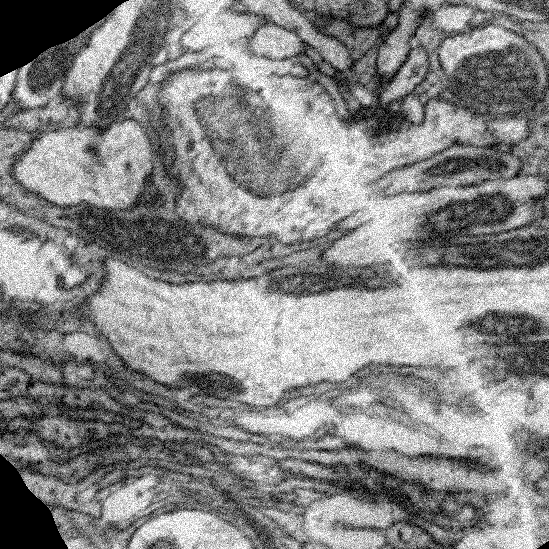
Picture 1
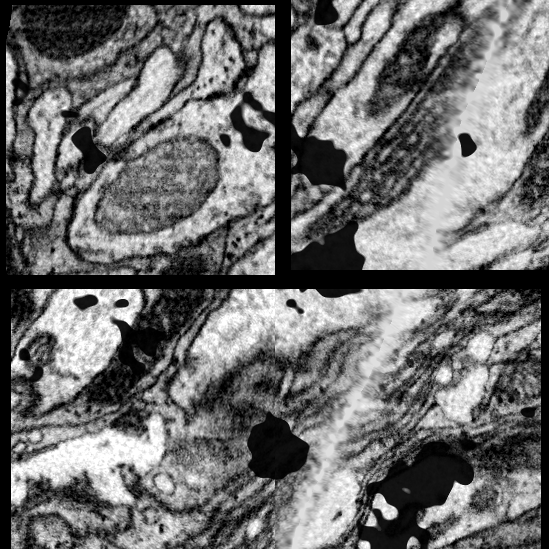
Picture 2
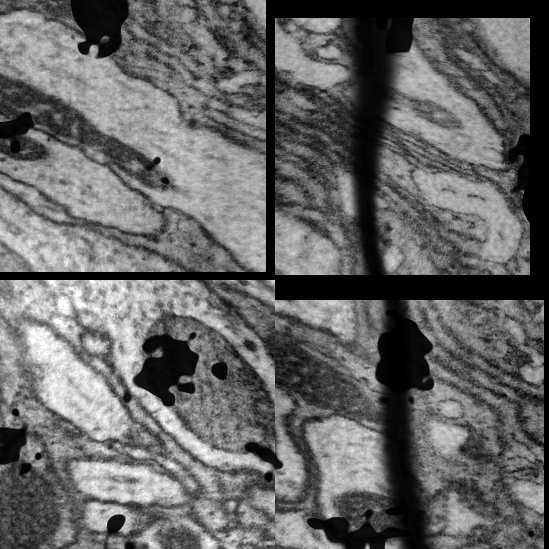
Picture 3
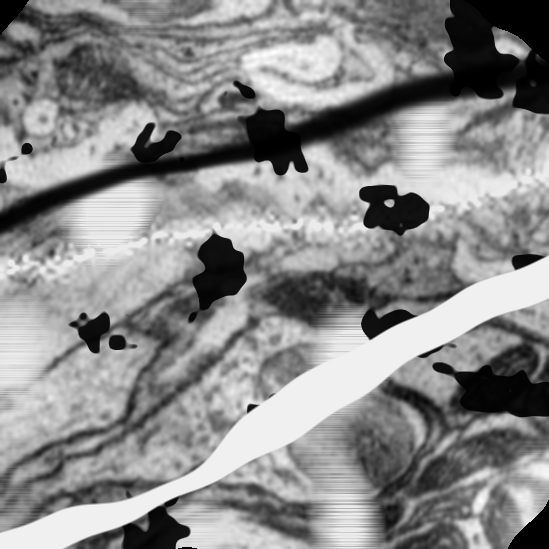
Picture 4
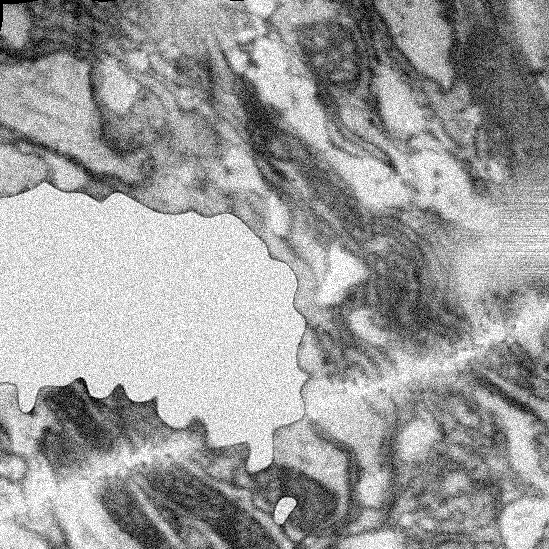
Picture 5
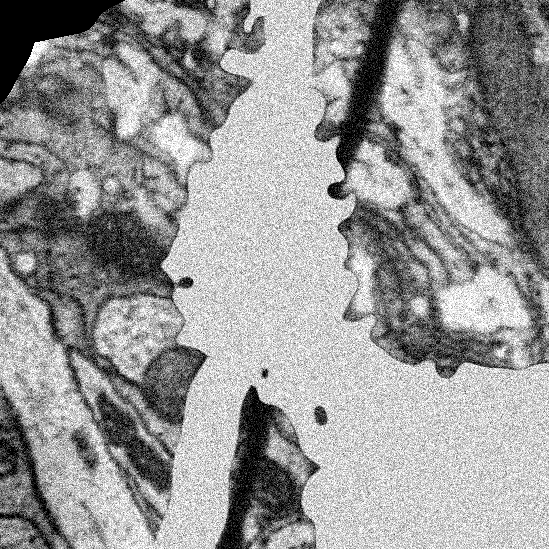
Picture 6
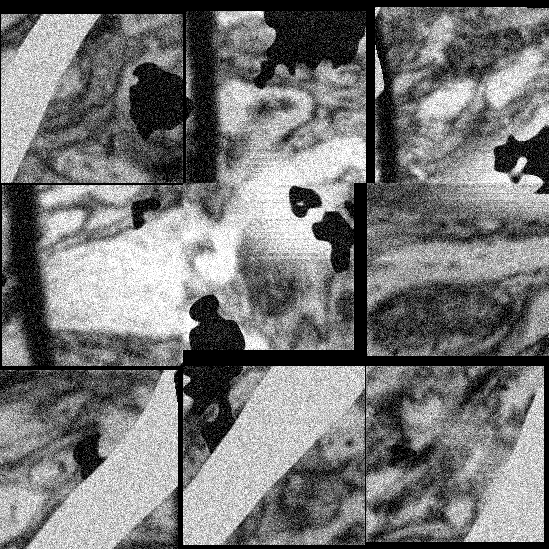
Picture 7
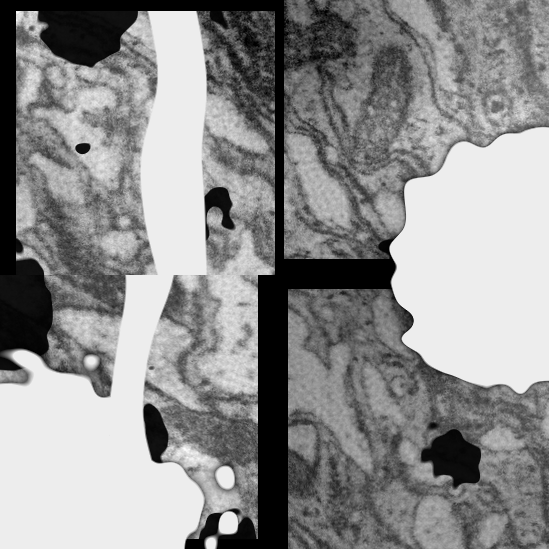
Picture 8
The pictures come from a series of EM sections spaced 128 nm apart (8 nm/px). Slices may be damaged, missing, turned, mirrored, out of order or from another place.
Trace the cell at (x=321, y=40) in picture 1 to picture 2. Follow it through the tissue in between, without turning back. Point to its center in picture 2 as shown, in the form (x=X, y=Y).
(x=99, y=107)

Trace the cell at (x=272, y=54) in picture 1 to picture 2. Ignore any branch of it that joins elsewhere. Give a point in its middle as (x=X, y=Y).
(x=161, y=71)

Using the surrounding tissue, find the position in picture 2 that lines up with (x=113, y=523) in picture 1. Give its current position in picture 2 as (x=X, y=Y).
(x=344, y=548)

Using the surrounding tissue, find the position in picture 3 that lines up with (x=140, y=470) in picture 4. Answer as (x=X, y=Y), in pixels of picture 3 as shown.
(x=21, y=246)

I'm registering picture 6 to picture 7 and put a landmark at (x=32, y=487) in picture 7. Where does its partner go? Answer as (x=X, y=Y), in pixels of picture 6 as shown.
(x=396, y=227)

